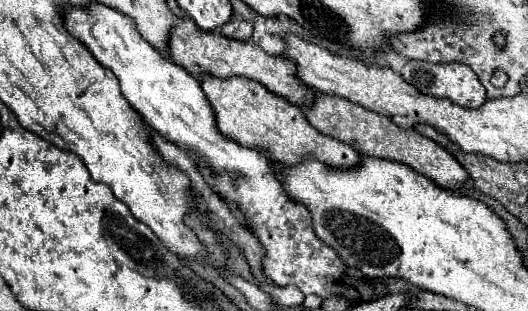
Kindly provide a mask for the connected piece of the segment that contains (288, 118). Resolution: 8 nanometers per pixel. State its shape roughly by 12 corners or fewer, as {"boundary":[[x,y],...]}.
{"boundary":[[202,76],[218,126],[296,166],[354,168],[360,152],[248,78]]}

